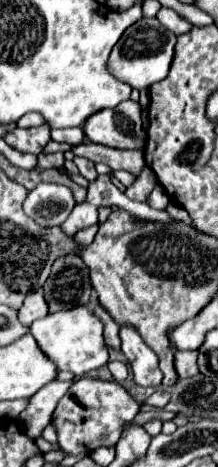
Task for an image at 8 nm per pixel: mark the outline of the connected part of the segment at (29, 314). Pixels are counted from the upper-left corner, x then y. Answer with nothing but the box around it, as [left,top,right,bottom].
[18,292,48,326]

